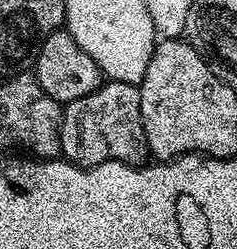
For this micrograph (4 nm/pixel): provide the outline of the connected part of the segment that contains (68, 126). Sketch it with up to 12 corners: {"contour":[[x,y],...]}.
{"contour":[[107,81],[66,104],[66,162],[142,164],[138,86]]}

